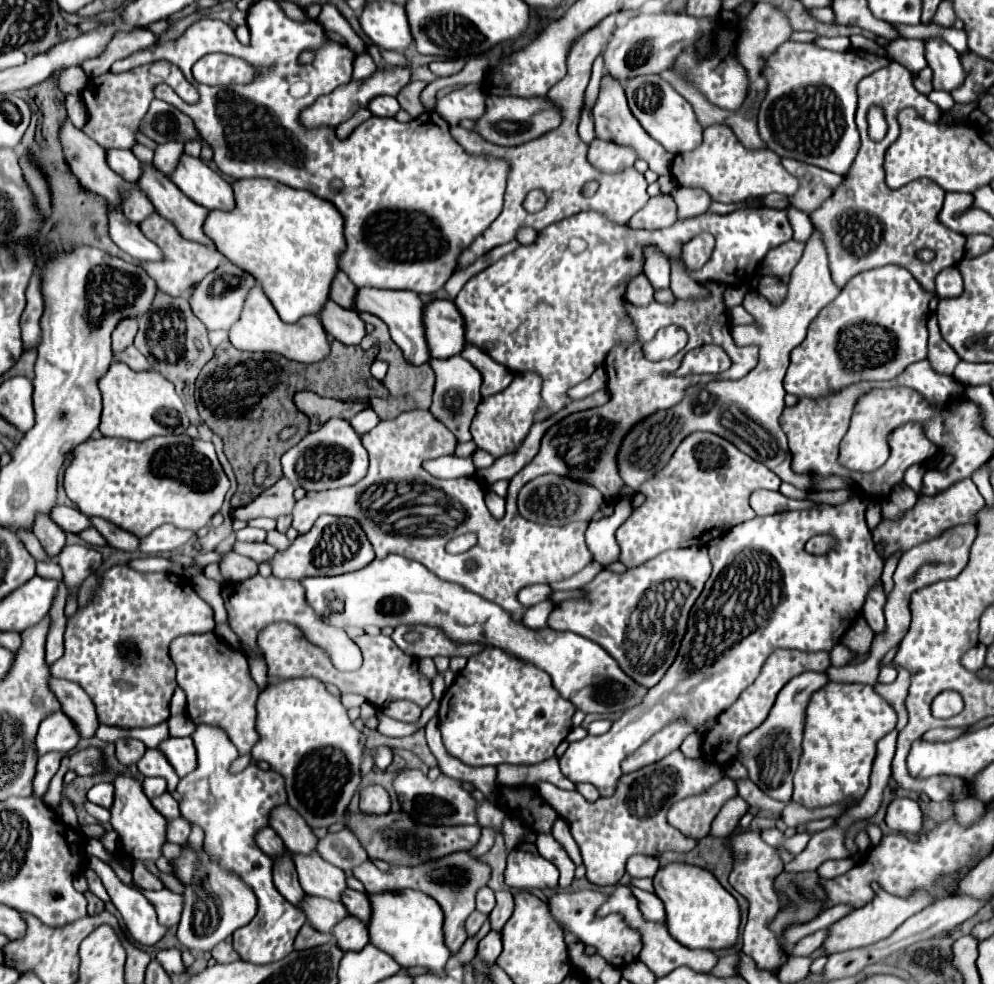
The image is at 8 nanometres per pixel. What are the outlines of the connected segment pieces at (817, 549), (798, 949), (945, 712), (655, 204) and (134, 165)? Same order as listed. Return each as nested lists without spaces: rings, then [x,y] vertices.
[[[816,535],[806,543],[806,551],[812,555],[826,555],[834,547],[834,539],[830,535]]]
[[[816,931],[814,935],[808,935],[806,939],[800,939],[794,949],[790,951],[790,957],[806,957],[810,953],[814,953],[826,939],[826,931]]]
[[[942,691],[932,701],[934,717],[954,717],[962,711],[962,697],[956,691]]]
[[[658,195],[652,197],[632,219],[626,223],[626,227],[632,229],[664,229],[676,223],[676,203],[672,201],[670,195]]]
[[[106,149],[106,163],[112,171],[122,175],[124,181],[134,183],[142,175],[142,163],[126,149]]]

